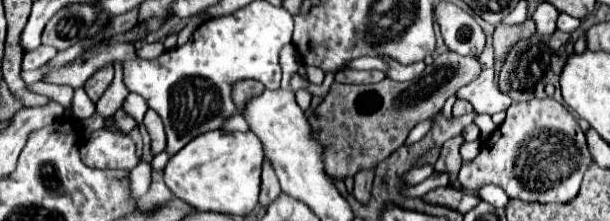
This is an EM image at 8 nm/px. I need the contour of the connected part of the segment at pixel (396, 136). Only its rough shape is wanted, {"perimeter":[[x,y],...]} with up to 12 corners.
{"perimeter":[[445,51],[411,81],[333,83],[307,117],[337,179],[373,167],[477,79]]}

